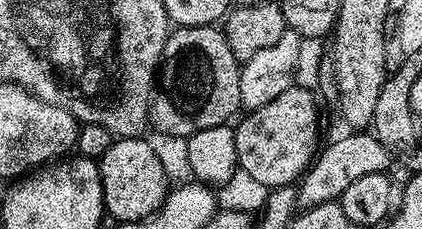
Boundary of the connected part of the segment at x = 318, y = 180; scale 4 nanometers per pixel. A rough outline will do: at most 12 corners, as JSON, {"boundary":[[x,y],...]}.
{"boundary":[[347,131],[316,152],[297,182],[300,210],[338,201],[391,154],[371,131]]}

